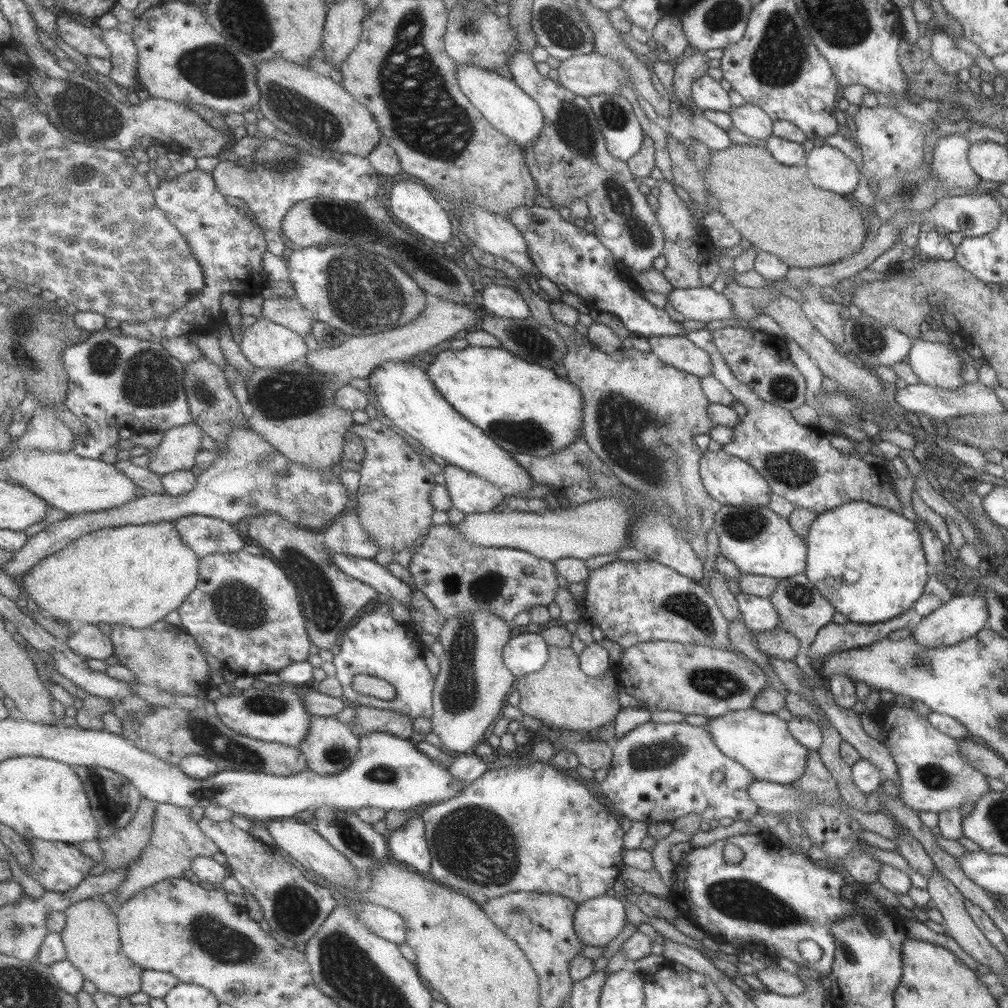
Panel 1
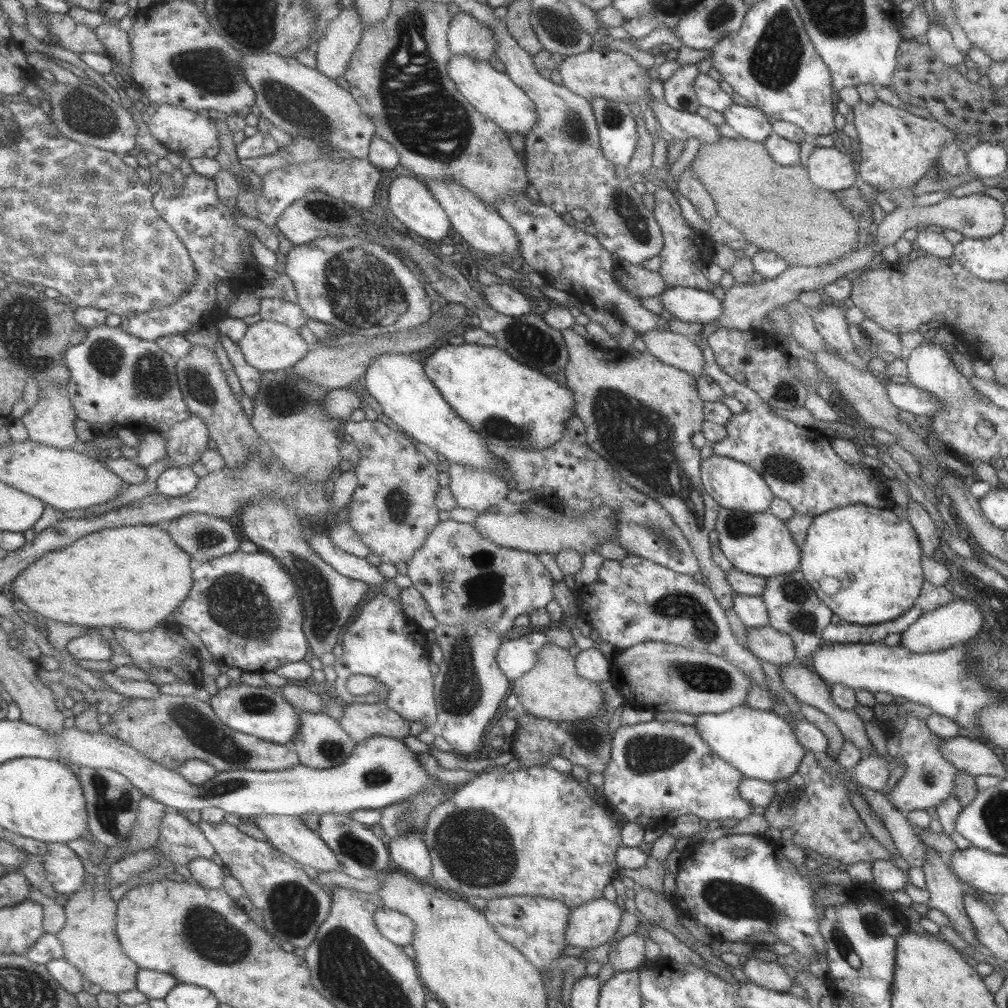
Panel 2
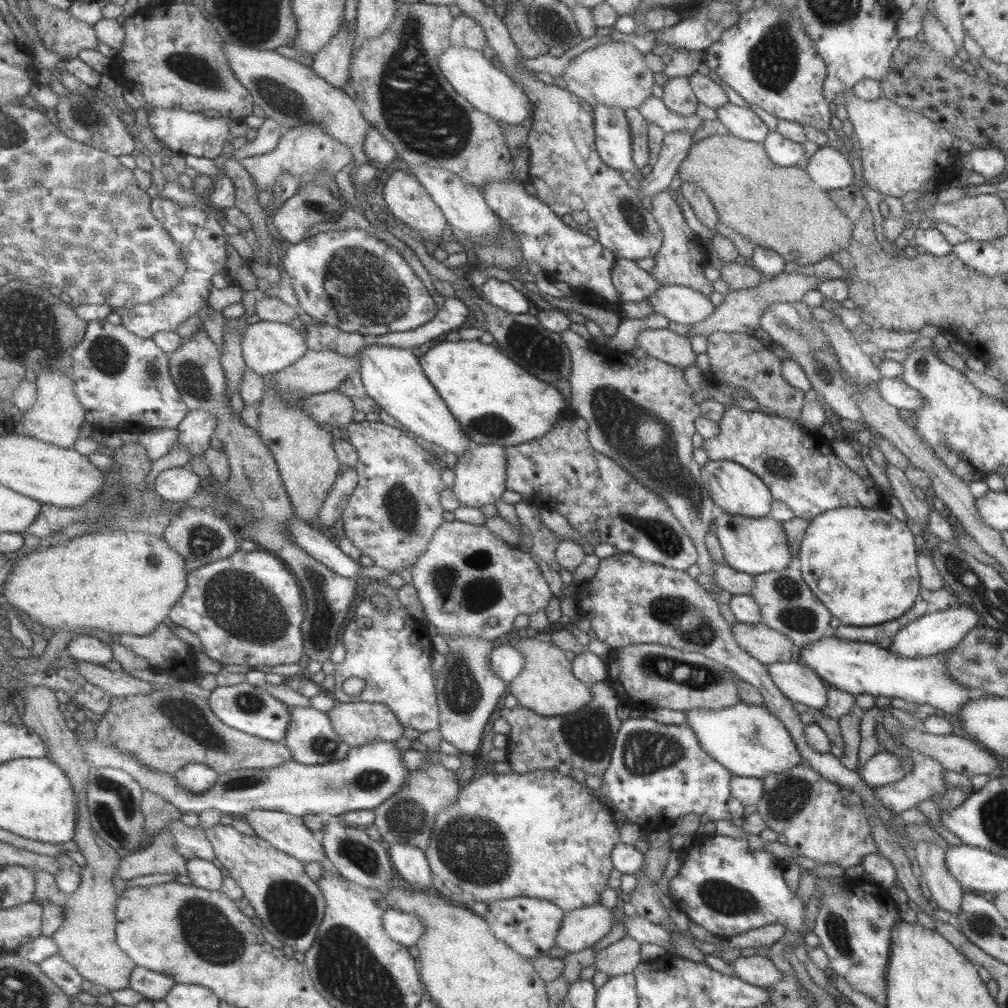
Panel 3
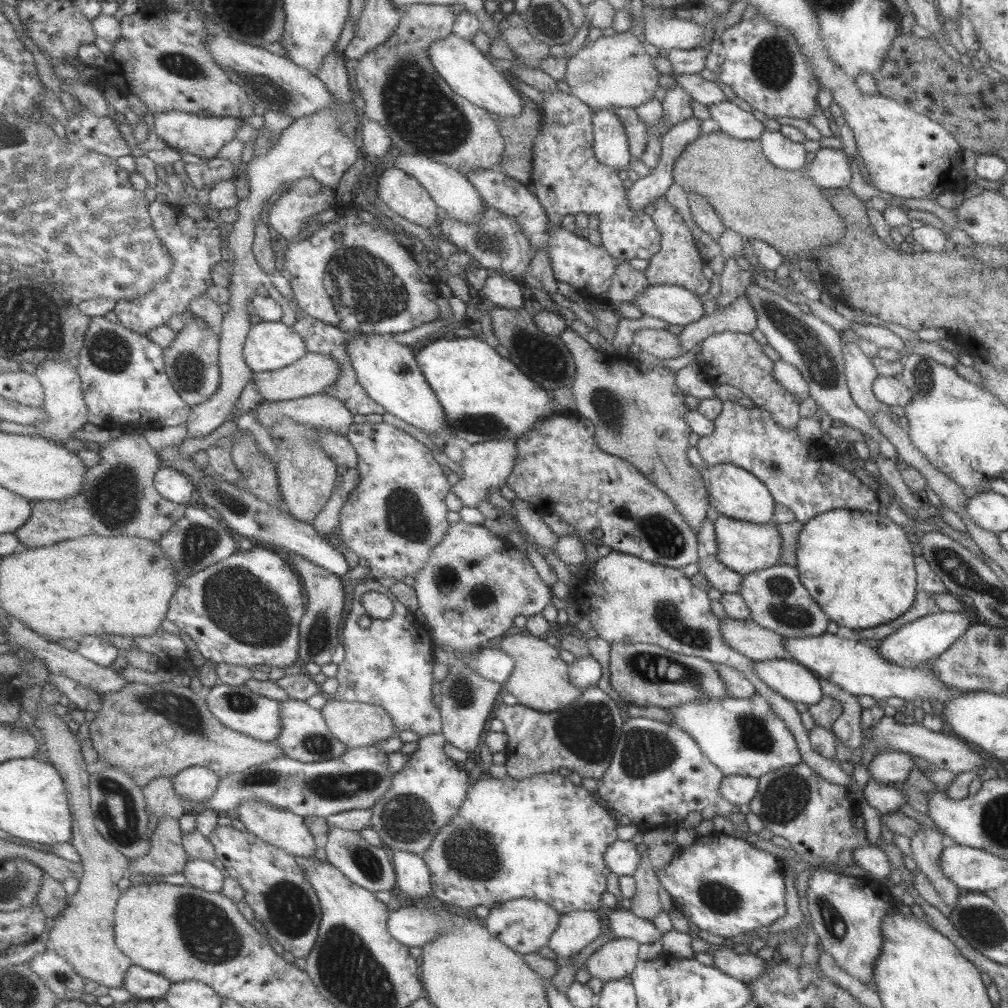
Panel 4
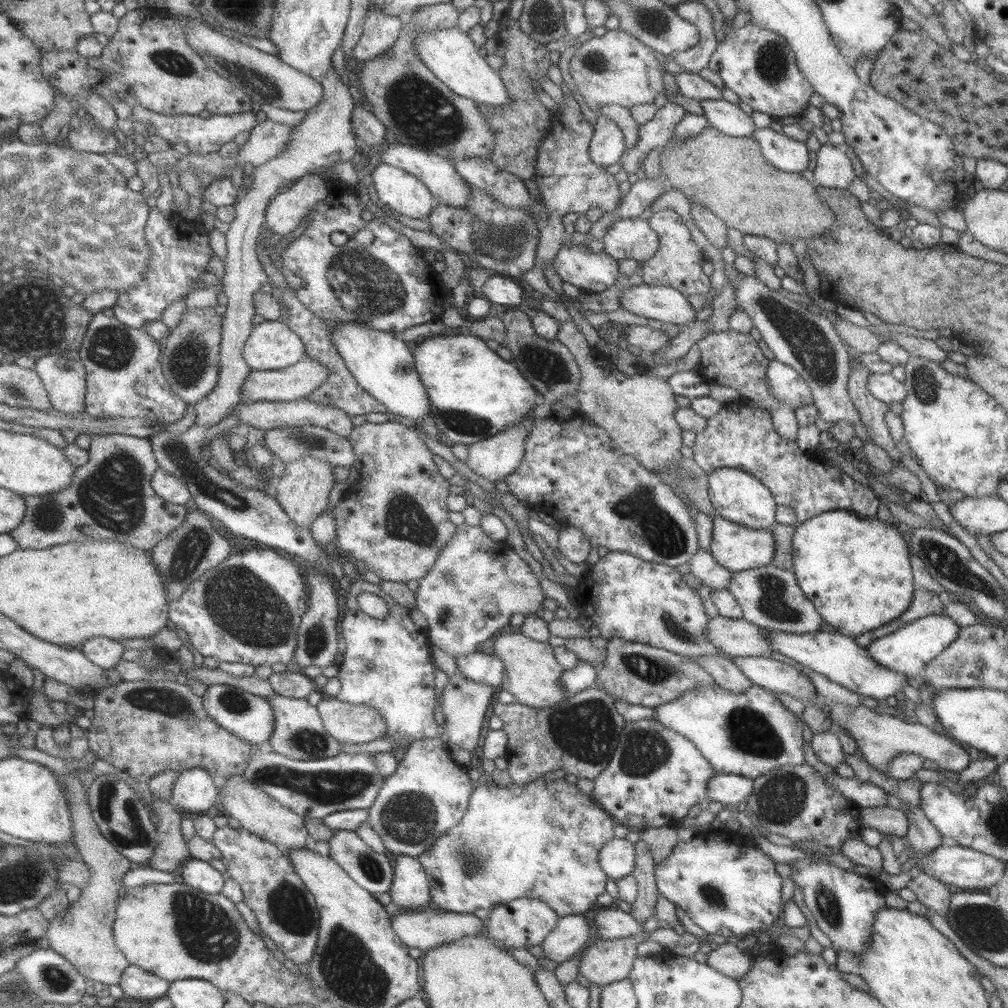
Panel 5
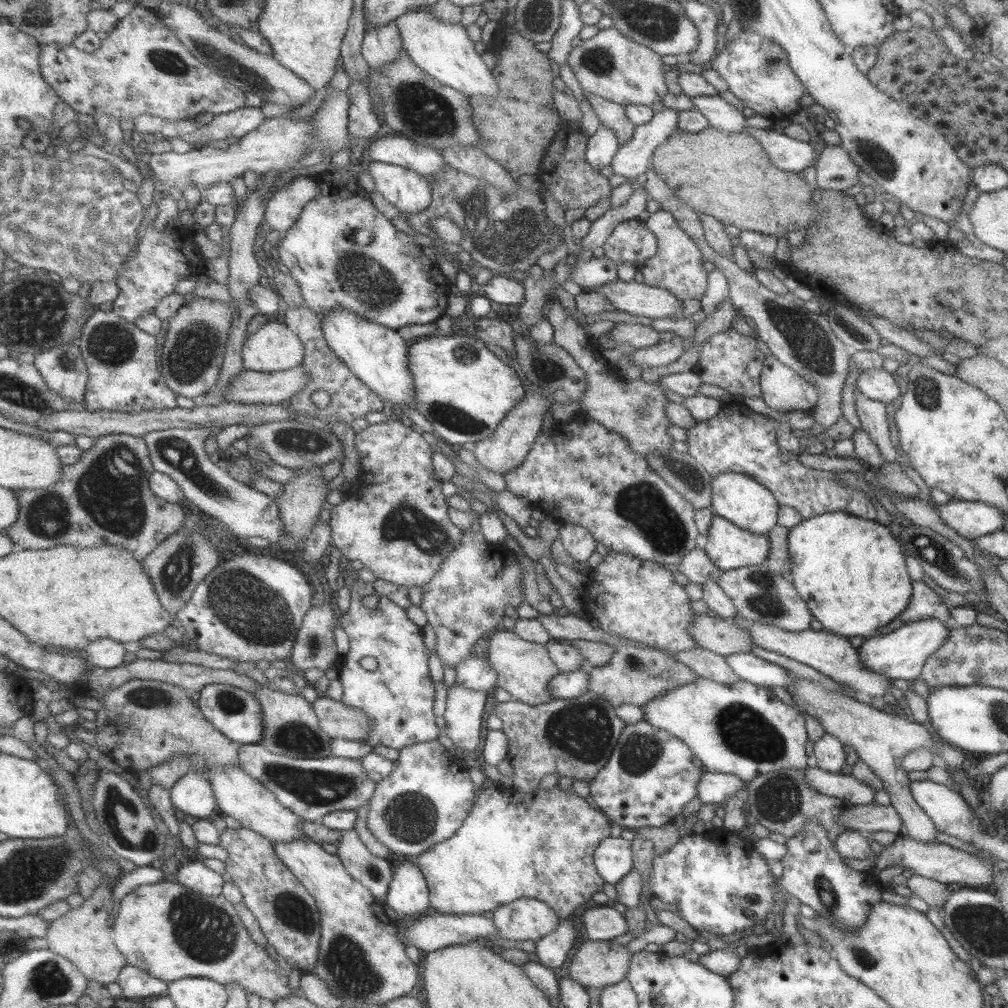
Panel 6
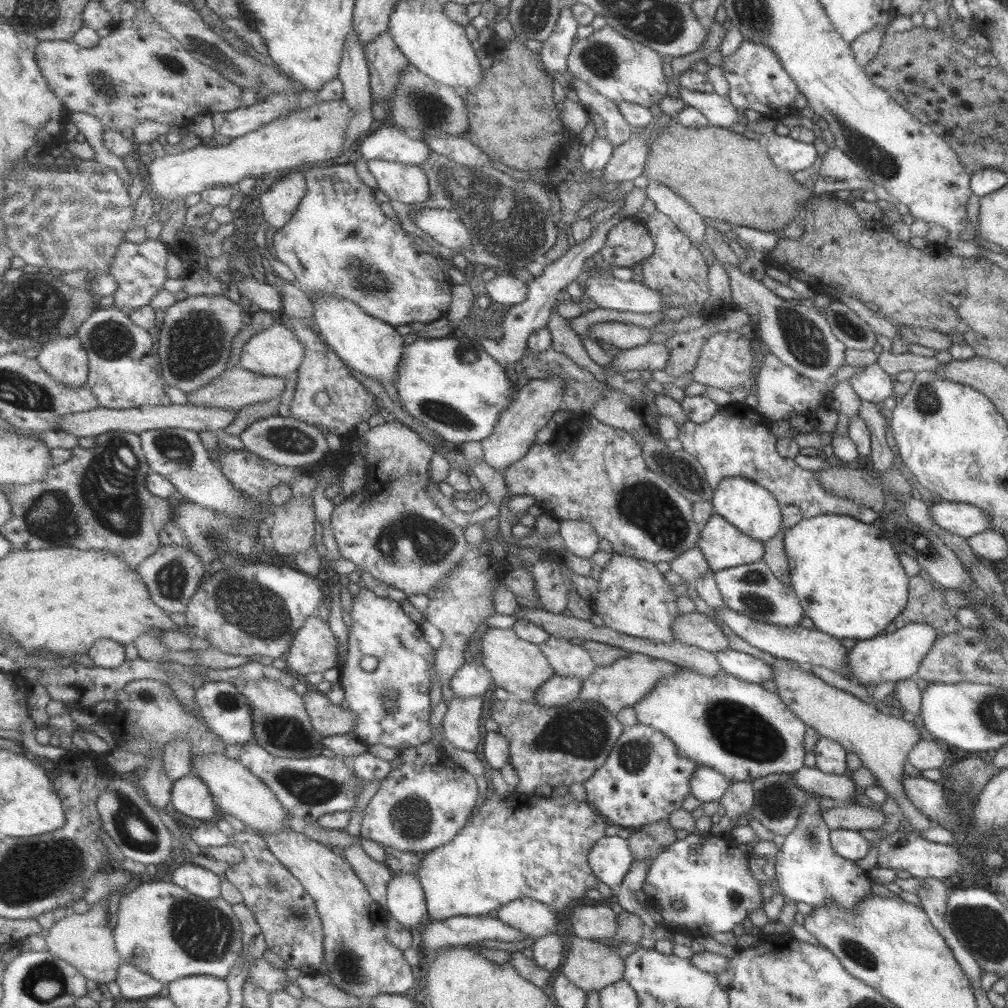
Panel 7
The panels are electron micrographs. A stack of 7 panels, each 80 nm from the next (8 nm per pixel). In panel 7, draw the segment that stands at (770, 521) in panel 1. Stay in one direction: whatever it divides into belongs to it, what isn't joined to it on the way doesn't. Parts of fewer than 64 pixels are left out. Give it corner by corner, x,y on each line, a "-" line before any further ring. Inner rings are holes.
715,513
710,514
699,528
696,541
696,547
702,552
708,568
713,571
758,561
763,554
763,542
739,532

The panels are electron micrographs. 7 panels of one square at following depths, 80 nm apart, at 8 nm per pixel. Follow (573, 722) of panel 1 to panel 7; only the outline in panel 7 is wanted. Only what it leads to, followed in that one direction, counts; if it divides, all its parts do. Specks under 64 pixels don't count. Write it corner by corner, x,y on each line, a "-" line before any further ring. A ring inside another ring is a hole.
490,627
478,642
480,646
476,656
482,656
482,664
489,669
495,679
495,686
509,692
511,697
520,701
536,703
537,690
556,676
555,669
545,657
541,646
522,640
513,627

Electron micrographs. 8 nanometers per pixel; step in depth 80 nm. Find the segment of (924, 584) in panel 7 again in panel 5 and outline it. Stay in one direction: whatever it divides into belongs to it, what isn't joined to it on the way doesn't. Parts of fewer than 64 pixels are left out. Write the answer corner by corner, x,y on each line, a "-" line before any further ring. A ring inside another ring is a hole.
915,587
913,598
905,609
905,612
902,612
897,618
880,626
878,629
873,629
871,636
873,638
881,638
889,635
891,632
897,631
904,624
909,624
915,619
927,615
941,616
942,614
944,614
943,598
926,588

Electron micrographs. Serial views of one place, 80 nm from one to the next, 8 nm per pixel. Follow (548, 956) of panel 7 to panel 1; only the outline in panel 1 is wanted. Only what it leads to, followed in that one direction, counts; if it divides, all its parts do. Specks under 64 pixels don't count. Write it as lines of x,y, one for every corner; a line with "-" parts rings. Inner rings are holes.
617,895
584,900
575,912
575,932
581,944
606,945
625,925
624,902

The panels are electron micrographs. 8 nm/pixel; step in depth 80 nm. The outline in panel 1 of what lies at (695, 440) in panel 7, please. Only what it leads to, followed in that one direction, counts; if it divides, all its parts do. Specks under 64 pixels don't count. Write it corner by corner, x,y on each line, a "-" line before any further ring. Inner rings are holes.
706,328
689,331
685,336
695,346
708,352
710,374
746,408
746,413
732,426
733,440
721,445
721,450
752,466
767,481
772,494
782,496
795,508
813,510
817,515
853,500
864,500
869,504
900,512
900,502
894,493
892,479
879,461
857,453
855,446
850,455
839,453
830,446
827,434
821,429
797,424
790,411
761,400
746,384
739,382
730,373
729,367
712,343
711,332

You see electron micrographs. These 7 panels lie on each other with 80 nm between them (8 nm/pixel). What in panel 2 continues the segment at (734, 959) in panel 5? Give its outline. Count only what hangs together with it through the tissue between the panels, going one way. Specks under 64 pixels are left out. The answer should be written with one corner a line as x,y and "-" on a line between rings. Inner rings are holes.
752,956
739,968
751,984
767,990
785,993
790,987
789,976
783,971
779,961
766,962

